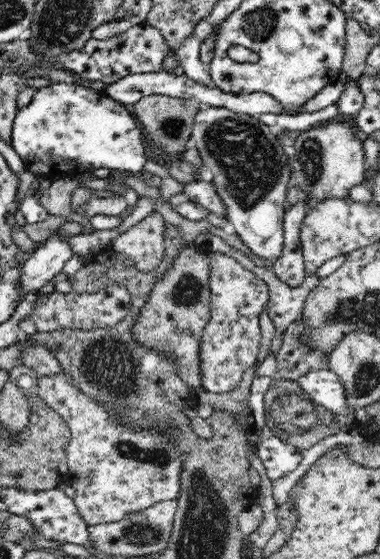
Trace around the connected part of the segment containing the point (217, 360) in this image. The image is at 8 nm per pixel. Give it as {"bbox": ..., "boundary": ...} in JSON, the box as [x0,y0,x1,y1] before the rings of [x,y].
{"bbox":[200,252,269,394],"boundary":[[[222,252],[209,253],[211,318],[200,341],[201,383],[203,390],[221,394],[236,389],[243,373],[257,361],[262,338],[259,316],[266,307],[269,295],[265,281],[247,271],[234,258]]]}

